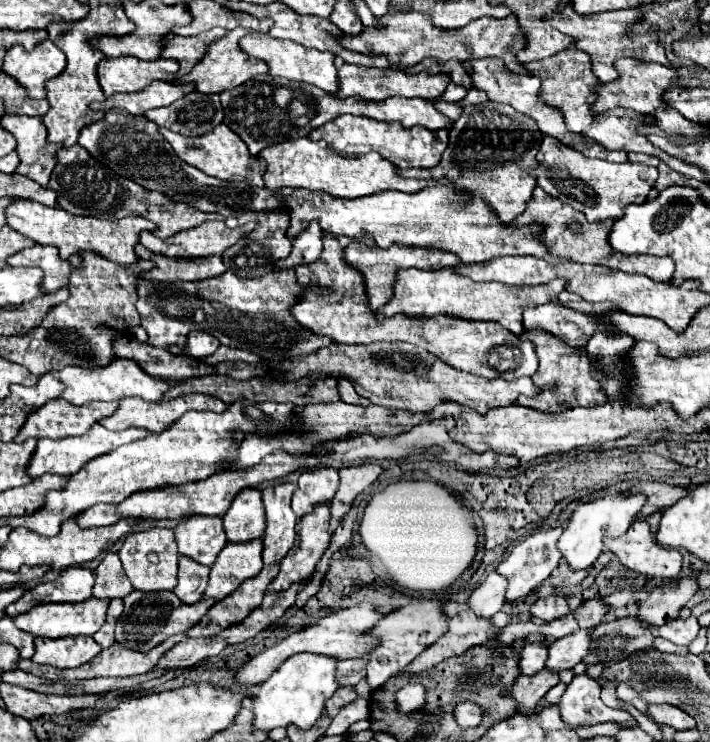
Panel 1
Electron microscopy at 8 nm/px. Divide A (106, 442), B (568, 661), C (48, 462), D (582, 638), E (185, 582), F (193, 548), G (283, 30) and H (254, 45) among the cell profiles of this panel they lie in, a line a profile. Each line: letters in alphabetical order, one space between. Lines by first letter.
A C
B D
E
F
G
H

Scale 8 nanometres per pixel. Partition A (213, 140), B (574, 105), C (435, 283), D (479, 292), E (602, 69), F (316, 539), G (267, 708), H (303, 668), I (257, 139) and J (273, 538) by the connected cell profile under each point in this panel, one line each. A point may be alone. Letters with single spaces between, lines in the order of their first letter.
A
B
C D
E
F
G H
I
J

